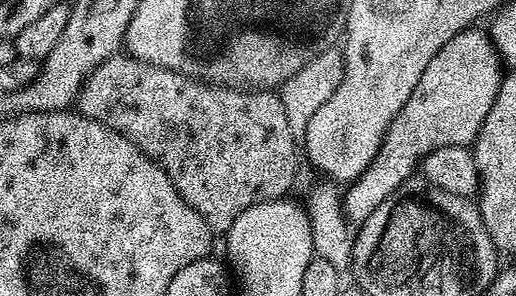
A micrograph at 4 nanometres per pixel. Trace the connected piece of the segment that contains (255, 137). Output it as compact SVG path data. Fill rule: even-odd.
M119 52L110 58L106 58L100 66L91 73L79 90L77 99L78 113L85 115L89 120L97 120L113 132L125 136L131 143L139 149L142 154L149 156L156 164L169 176L169 180L177 188L177 192L205 220L205 224L213 232L226 232L247 208L261 204L265 201L277 201L286 199L291 194L295 186L295 176L297 164L295 164L295 146L297 150L297 138L290 131L288 117L285 114L285 107L278 93L269 90L241 90L230 86L220 86L218 84L208 84L198 78L186 78L184 74L173 72L169 68L154 66L148 62L142 62L136 58Z

